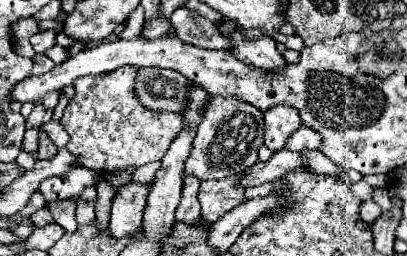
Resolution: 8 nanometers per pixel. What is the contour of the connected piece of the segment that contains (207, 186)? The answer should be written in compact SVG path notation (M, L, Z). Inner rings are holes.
M244 173L240 175L230 175L228 179L214 179L214 181L204 181L200 185L200 205L202 205L202 215L208 223L216 223L216 219L220 219L220 215L228 213L230 209L234 209L236 205L240 205L246 197L242 187L236 187L236 183L240 181L240 177L244 177Z

